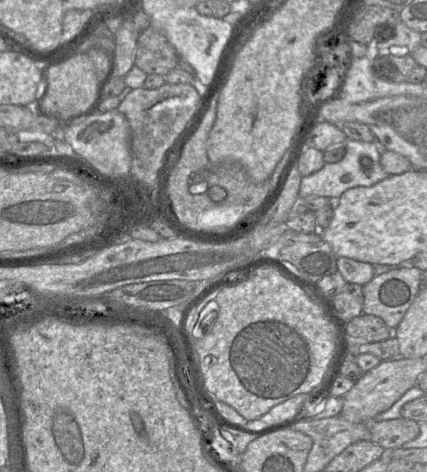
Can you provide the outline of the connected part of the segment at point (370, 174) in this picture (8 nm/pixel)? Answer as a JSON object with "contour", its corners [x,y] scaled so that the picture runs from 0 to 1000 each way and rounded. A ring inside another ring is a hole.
{"contour":[[[810,294],[808,311],[810,326],[794,343],[761,345],[747,362],[707,375],[700,398],[703,419],[740,413],[787,426],[820,398],[864,396],[913,373],[890,347],[892,314],[881,299],[850,301]]]}

